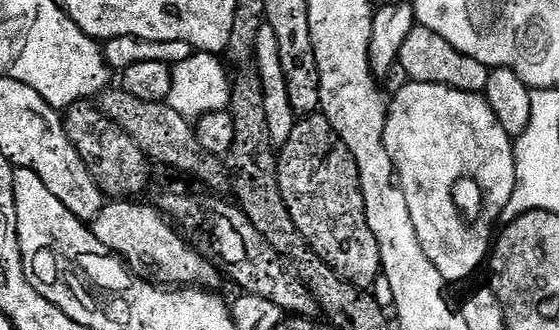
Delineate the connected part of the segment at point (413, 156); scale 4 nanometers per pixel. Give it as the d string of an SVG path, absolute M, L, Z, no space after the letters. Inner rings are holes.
M407 81L405 83L406 86L402 86L398 91L395 92L394 98L389 99L388 102L388 113L386 116L386 127L384 128L384 144L388 148L388 156L392 160L392 164L394 165L394 173L397 174L436 174L436 182L440 184L440 186L436 186L436 200L434 200L434 204L408 204L408 212L424 212L424 210L436 210L436 214L438 214L438 218L440 218L440 222L442 222L442 226L446 228L446 232L448 232L448 236L452 238L452 234L454 234L454 216L452 216L452 210L459 210L459 203L456 201L456 193L455 190L457 188L457 181L465 181L468 180L474 184L475 187L479 191L483 190L485 186L496 186L496 190L494 190L494 200L504 200L504 204L508 204L508 200L512 197L513 190L508 190L508 186L511 188L515 188L516 186L516 160L514 159L514 143L508 134L501 127L500 122L497 120L496 116L493 114L492 108L489 106L485 97L482 94L469 94L468 92L464 92L463 90L453 90L451 86L441 86L440 84L428 84L427 82L412 82ZM440 174L452 174L456 181L446 180L444 176L440 176Z

